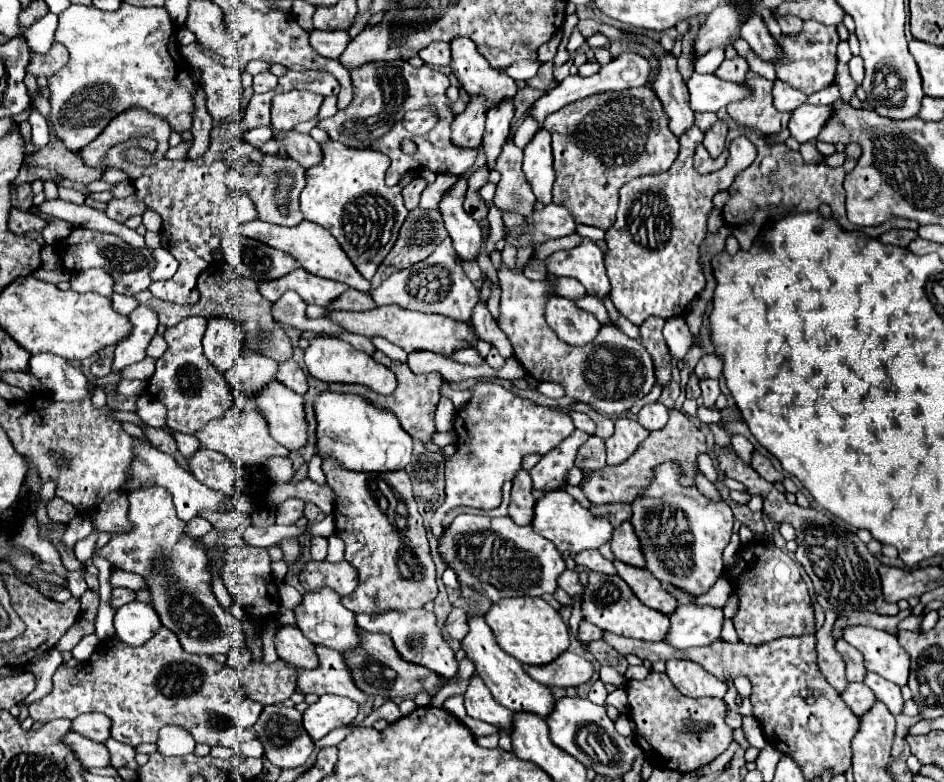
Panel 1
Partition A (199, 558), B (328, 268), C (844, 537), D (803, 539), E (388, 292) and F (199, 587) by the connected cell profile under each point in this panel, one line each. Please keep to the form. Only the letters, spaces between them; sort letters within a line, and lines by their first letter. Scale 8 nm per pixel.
A F
B
C D
E

